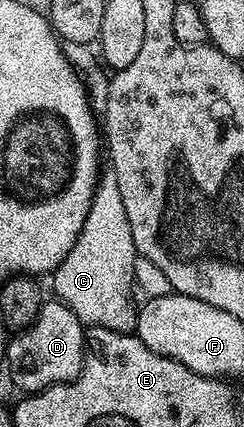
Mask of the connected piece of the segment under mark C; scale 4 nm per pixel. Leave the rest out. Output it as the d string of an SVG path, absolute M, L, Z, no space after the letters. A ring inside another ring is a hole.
M110 170L105 171L70 254L66 254L56 271L51 273L55 299L68 304L86 326L131 333L136 326L132 292L137 257L134 238L130 234L130 218L126 218L126 206L122 206L116 176Z

